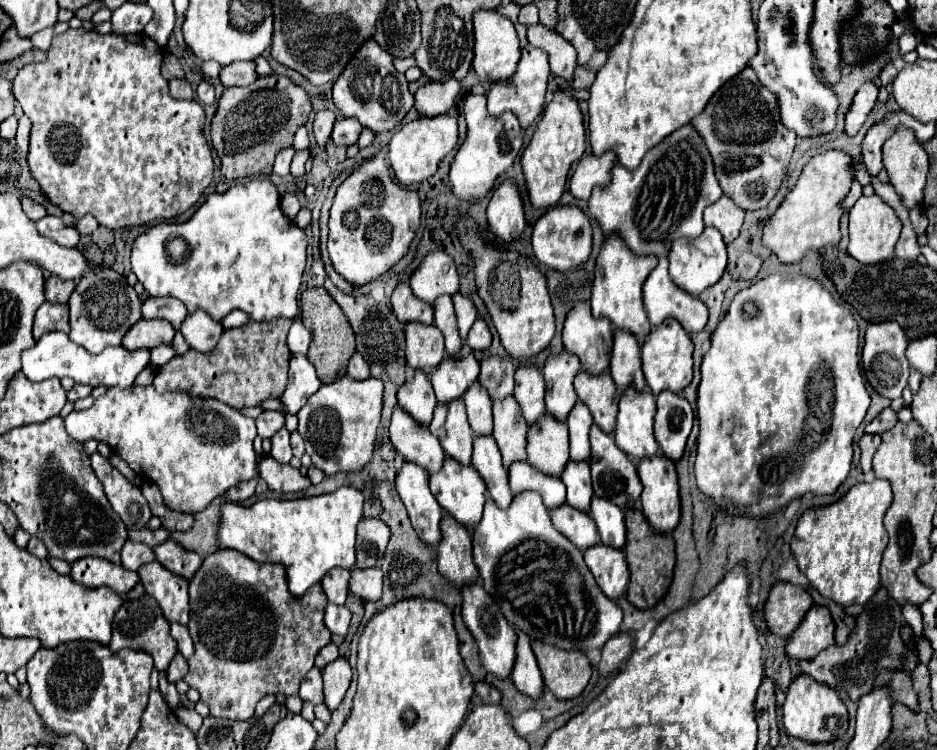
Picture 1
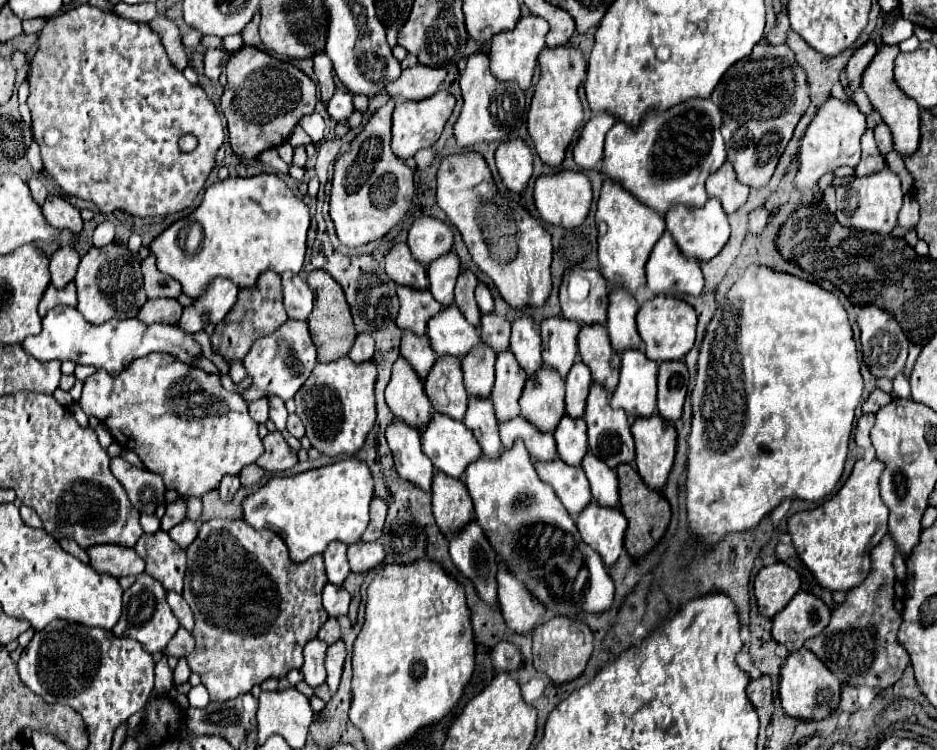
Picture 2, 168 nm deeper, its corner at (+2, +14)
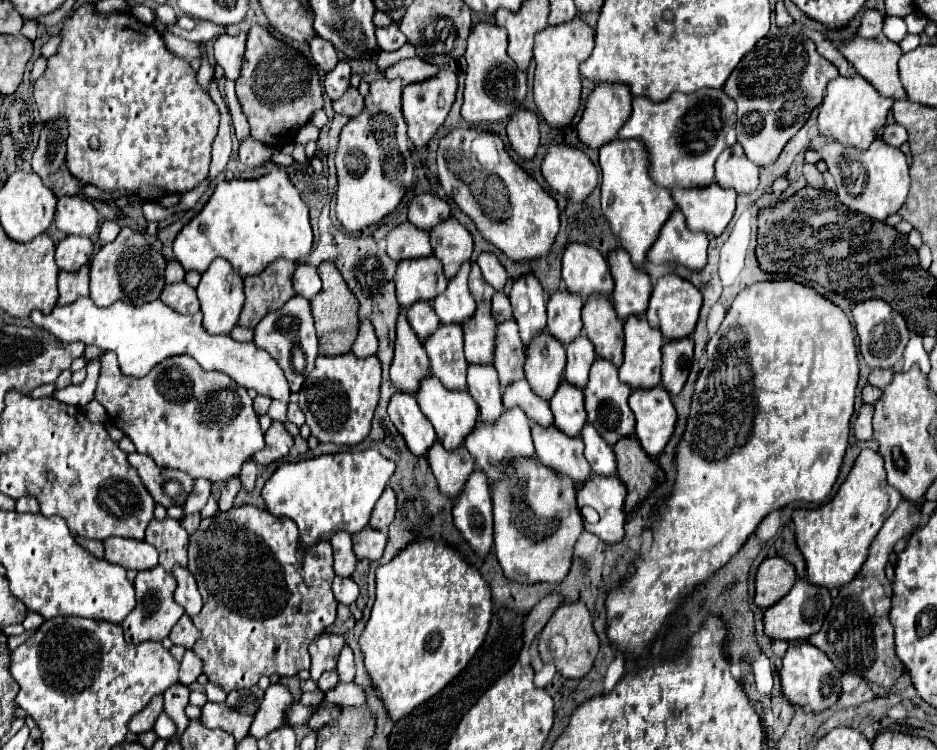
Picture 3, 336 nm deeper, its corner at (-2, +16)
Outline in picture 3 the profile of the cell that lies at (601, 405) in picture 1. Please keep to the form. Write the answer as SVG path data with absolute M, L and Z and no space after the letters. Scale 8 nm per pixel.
M587 300L583 306L583 334L595 346L595 354L611 360L617 368L623 362L623 322L617 318L611 300Z

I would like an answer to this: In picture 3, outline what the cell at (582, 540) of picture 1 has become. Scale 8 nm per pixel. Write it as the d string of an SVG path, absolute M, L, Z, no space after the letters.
M531 424L531 434L541 464L551 468L557 476L569 478L577 490L589 480L591 468L585 460L581 438L563 436L555 426L543 432L537 424Z

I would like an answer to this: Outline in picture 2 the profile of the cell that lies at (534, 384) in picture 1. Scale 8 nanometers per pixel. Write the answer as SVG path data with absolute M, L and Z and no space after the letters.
M521 314L513 320L513 332L511 332L511 350L519 362L519 366L533 374L541 368L541 336L539 328L535 326L533 316Z

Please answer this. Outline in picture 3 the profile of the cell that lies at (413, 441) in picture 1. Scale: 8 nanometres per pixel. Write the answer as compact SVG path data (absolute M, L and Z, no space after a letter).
M401 310L397 324L397 340L395 340L395 358L391 364L391 384L399 392L417 394L421 380L431 376L429 360L423 352L423 344L411 330L405 312Z

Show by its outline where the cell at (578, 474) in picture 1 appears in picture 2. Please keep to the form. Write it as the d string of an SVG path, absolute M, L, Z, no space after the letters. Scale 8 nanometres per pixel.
M569 414L563 416L559 428L555 430L559 458L571 466L579 466L583 456L587 454L587 432L583 418L571 418Z

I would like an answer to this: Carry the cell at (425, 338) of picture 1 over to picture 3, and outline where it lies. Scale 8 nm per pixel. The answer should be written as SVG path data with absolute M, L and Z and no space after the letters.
M413 260L411 264L397 264L395 274L397 302L401 308L411 308L415 302L433 302L445 292L447 280L439 268L439 260Z

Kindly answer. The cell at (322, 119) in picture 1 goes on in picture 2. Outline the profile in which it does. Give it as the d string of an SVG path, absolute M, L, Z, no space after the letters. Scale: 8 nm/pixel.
M325 52L315 54L315 58L313 58L313 68L315 68L317 80L319 80L319 84L321 84L321 100L323 100L323 104L327 104L329 98L333 96L333 92L335 92L335 78L333 78L331 60L327 58Z

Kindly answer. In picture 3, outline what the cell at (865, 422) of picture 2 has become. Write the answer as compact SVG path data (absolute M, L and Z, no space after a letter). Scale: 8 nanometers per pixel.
M863 404L857 420L855 420L855 428L853 428L853 434L857 440L865 442L865 440L871 440L873 438L873 430L871 430L871 420L873 420L873 406L871 404Z

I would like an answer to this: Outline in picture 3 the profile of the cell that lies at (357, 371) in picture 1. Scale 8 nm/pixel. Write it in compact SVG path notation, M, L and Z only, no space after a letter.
M369 320L361 322L359 336L357 336L351 352L357 358L367 358L367 356L373 356L377 352L377 336L375 336L375 328L371 328Z

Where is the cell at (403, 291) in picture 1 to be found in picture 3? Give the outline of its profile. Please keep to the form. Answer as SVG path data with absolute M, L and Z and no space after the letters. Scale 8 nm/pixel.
M405 222L387 234L387 254L395 262L429 258L433 254L433 248L429 244L429 234Z

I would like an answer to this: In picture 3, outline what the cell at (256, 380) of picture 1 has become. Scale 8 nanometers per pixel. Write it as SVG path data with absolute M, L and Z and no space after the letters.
M277 260L271 262L263 272L247 276L245 278L245 306L241 310L239 316L239 326L247 326L247 328L255 328L265 314L281 308L287 300L291 300L295 296L295 292L291 292L291 272L295 270L295 264L291 264L291 260Z

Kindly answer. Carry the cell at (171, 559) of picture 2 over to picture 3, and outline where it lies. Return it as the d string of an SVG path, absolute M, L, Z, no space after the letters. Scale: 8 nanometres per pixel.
M165 518L165 520L151 520L147 526L145 540L157 548L159 552L159 566L165 572L171 572L177 564L187 566L187 544L189 534L181 528L179 520Z

